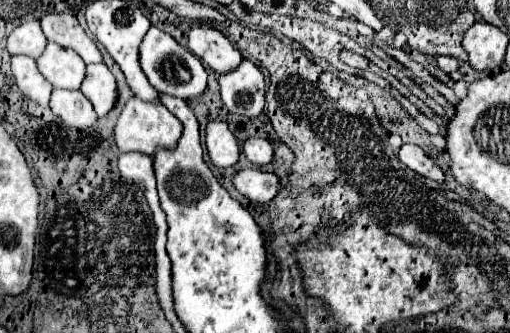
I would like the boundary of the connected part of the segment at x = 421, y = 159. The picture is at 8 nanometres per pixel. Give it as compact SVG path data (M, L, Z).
M402 145L398 157L400 157L400 161L402 161L408 169L416 171L418 175L424 175L424 177L428 177L428 179L432 179L432 181L438 181L438 183L444 181L442 169L440 169L420 147L416 147L416 145Z

